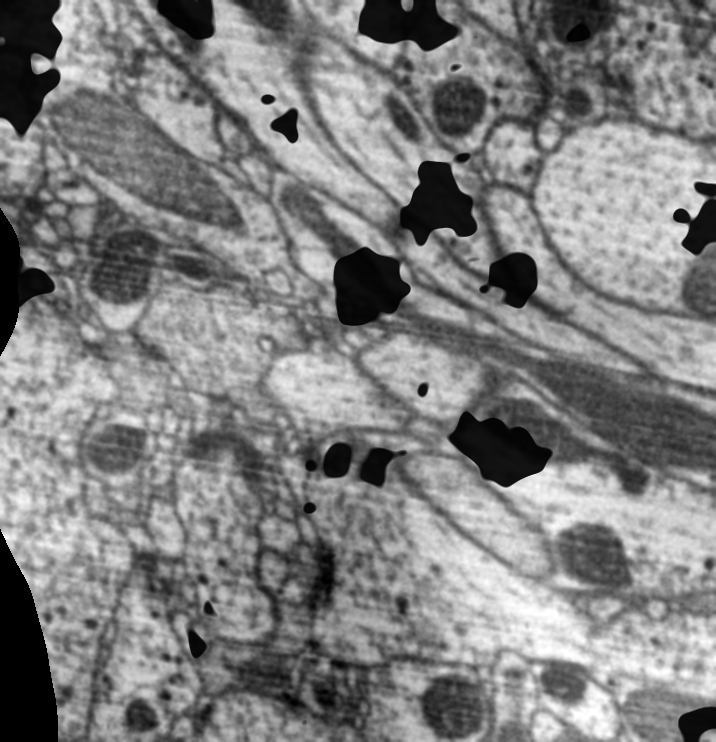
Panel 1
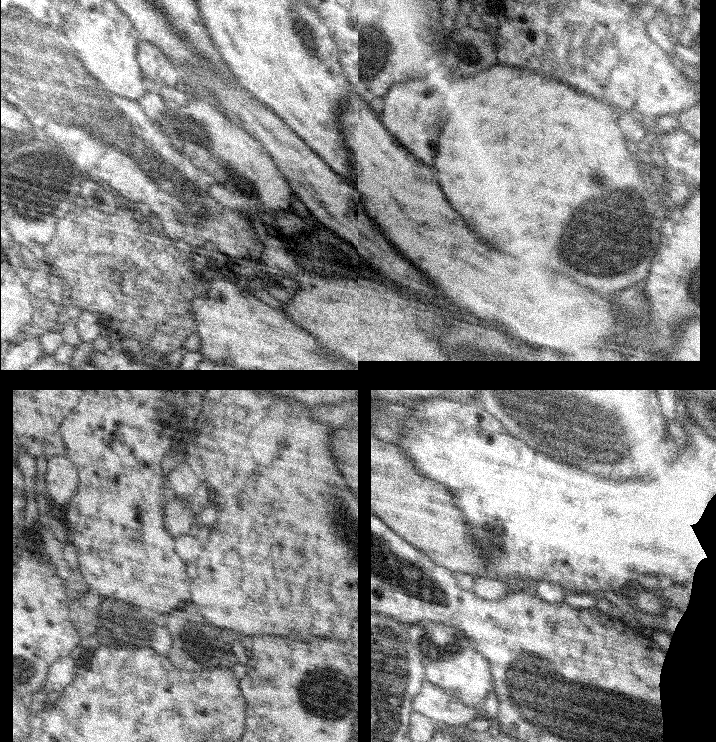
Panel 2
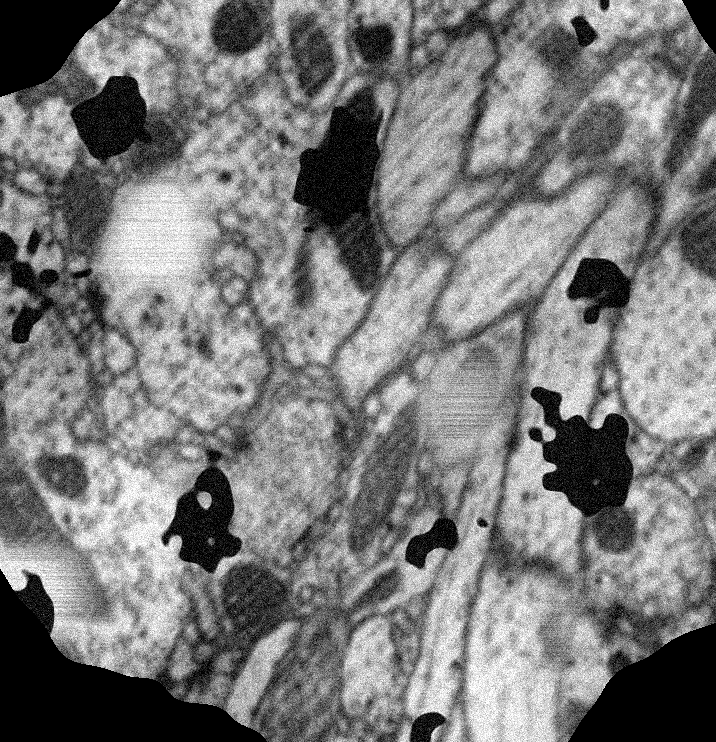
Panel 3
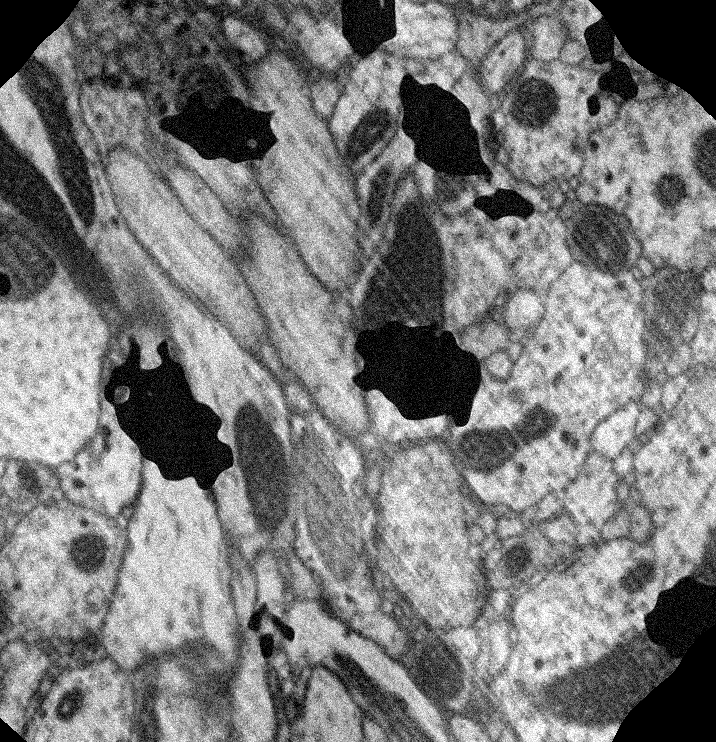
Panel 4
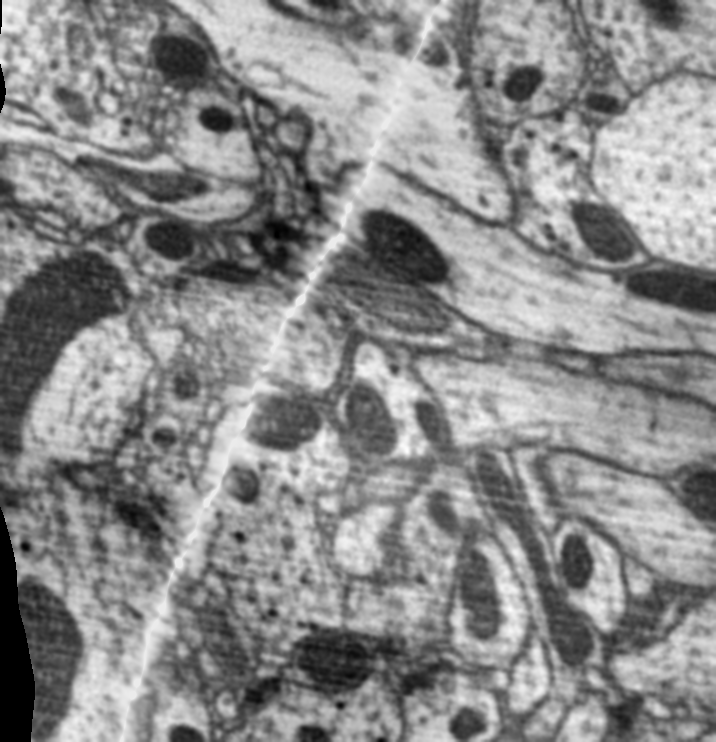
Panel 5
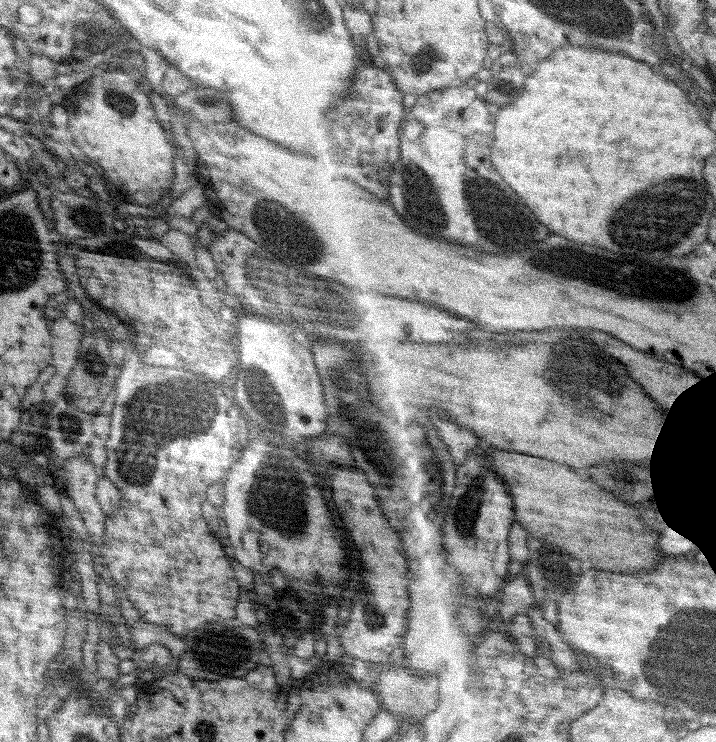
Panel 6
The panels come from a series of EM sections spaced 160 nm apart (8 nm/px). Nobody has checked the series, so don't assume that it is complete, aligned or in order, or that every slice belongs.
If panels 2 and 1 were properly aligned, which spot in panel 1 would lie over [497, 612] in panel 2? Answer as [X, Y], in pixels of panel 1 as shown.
[614, 623]

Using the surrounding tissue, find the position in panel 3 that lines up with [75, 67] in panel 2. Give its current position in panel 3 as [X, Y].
[335, 677]

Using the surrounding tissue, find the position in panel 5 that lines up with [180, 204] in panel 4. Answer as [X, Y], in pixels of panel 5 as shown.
[670, 406]

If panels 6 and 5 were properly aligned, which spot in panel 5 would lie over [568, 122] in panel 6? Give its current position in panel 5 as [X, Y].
[675, 140]

